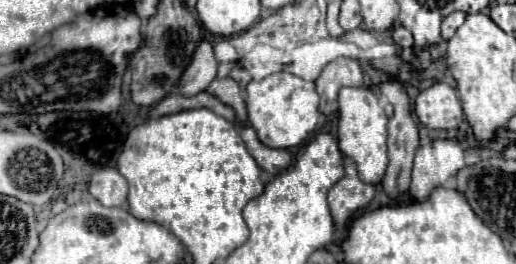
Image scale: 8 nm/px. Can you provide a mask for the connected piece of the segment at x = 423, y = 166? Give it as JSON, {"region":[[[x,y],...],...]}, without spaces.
{"region":[[[433,140],[421,146],[415,154],[409,196],[415,202],[425,202],[431,190],[443,186],[463,166],[463,148],[455,140]]]}

